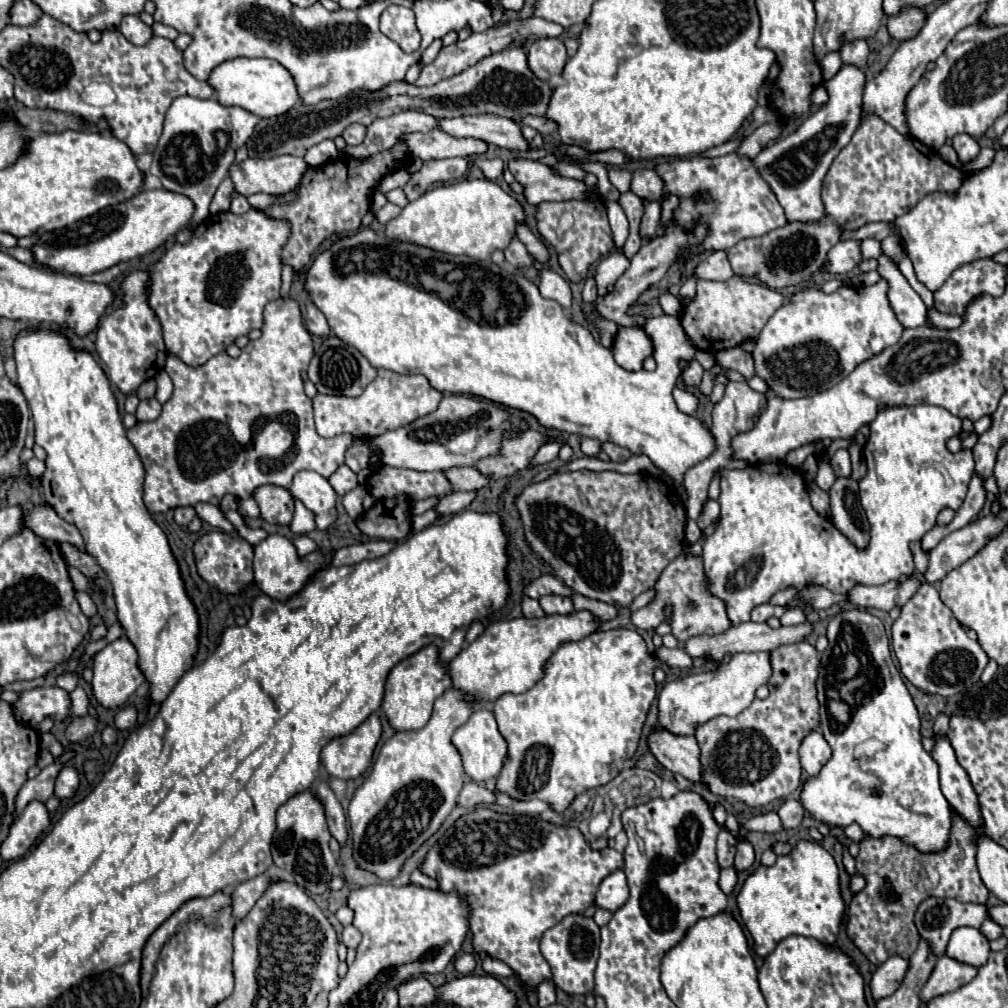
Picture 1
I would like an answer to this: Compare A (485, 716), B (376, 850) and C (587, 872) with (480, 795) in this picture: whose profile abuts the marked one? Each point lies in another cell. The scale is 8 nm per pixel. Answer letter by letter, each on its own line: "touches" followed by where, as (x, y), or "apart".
A: touches (477, 781)
B: touches (460, 791)
C: touches (483, 805)

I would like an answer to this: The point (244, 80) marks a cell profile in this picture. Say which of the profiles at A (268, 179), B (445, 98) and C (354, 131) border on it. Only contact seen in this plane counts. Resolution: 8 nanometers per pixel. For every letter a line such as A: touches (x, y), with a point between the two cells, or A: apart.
A: apart
B: touches (281, 115)
C: apart

